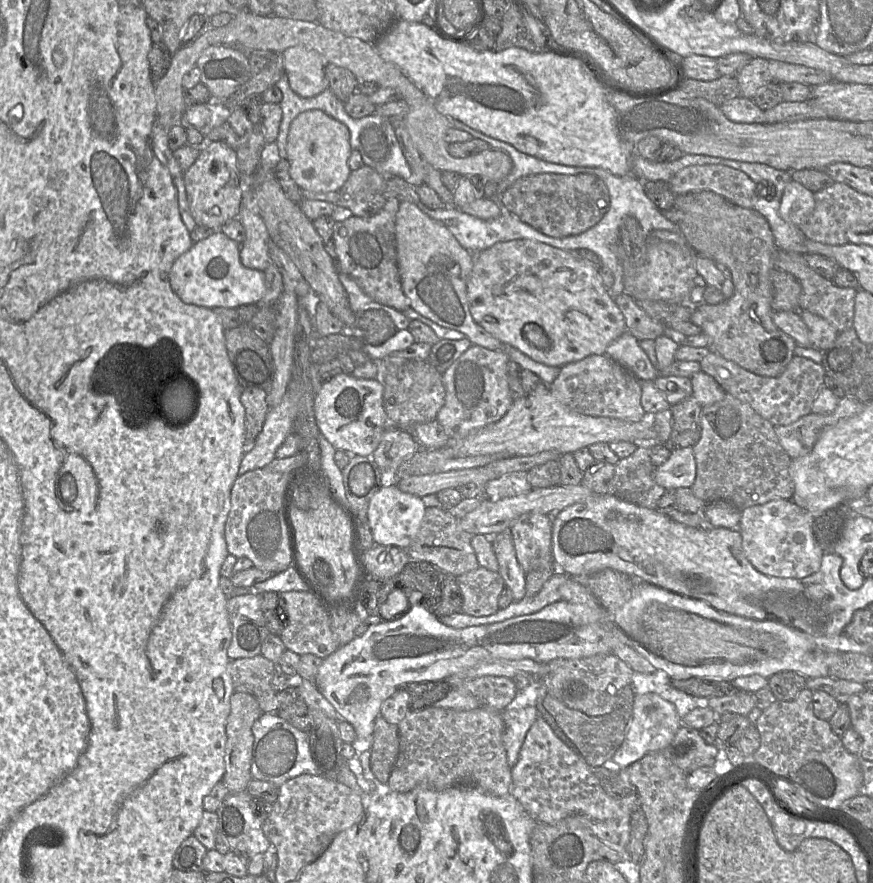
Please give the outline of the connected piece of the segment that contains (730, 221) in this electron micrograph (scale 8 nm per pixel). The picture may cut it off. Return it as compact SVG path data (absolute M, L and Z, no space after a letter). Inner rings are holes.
M700 191L700 192L690 192L687 194L678 195L675 198L674 207L681 211L682 219L678 222L678 226L680 228L681 233L684 235L686 241L688 242L689 246L697 253L701 254L708 259L712 260L715 264L722 264L724 265L731 273L731 279L734 285L734 293L733 295L725 299L723 302L715 305L706 304L705 302L698 303L692 307L691 313L691 321L699 326L702 329L702 333L706 334L710 340L709 348L720 354L727 360L731 360L738 364L739 366L743 367L744 369L755 373L756 375L766 376L766 377L777 377L783 373L785 368L787 367L788 363L793 358L794 350L796 347L795 340L783 332L780 328L778 328L773 320L773 308L772 308L772 300L774 296L774 288L771 281L771 271L774 270L774 253L777 249L773 234L771 232L771 228L769 226L768 221L765 219L763 215L759 212L754 210L753 208L744 208L738 205L735 205L721 195L716 194L712 191Z

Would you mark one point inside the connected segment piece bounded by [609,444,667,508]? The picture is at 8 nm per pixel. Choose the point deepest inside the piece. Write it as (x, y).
(633, 481)

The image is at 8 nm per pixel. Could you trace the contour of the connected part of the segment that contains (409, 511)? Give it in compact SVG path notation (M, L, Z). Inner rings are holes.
M397 485L382 486L371 498L368 509L375 544L407 549L420 530L426 509L423 498L405 493Z

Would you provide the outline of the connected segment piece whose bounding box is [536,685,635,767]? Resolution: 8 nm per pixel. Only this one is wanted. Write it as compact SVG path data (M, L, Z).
M630 685L624 687L611 713L603 716L588 716L585 713L569 708L560 700L547 694L542 703L537 703L538 716L542 716L551 726L554 733L588 765L600 767L610 760L621 746L630 726L635 694Z

